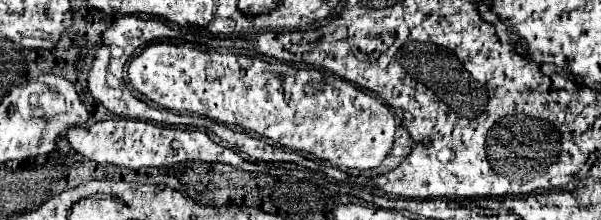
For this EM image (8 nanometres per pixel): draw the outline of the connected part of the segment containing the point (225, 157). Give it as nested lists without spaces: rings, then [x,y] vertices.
[[[115,119],[95,123],[91,127],[77,127],[67,131],[69,147],[97,165],[119,165],[129,169],[142,167],[170,167],[187,161],[227,163],[249,173],[255,172],[255,162],[242,159],[232,149],[217,145],[205,131],[187,131],[173,127],[159,127],[141,119]]]

